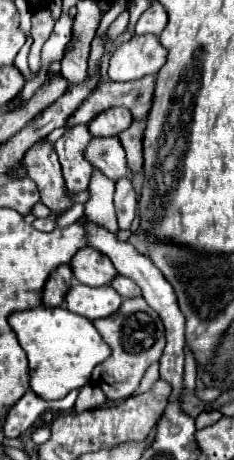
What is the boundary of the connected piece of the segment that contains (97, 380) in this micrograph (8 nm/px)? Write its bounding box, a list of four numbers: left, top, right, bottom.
[90,298,166,400]

